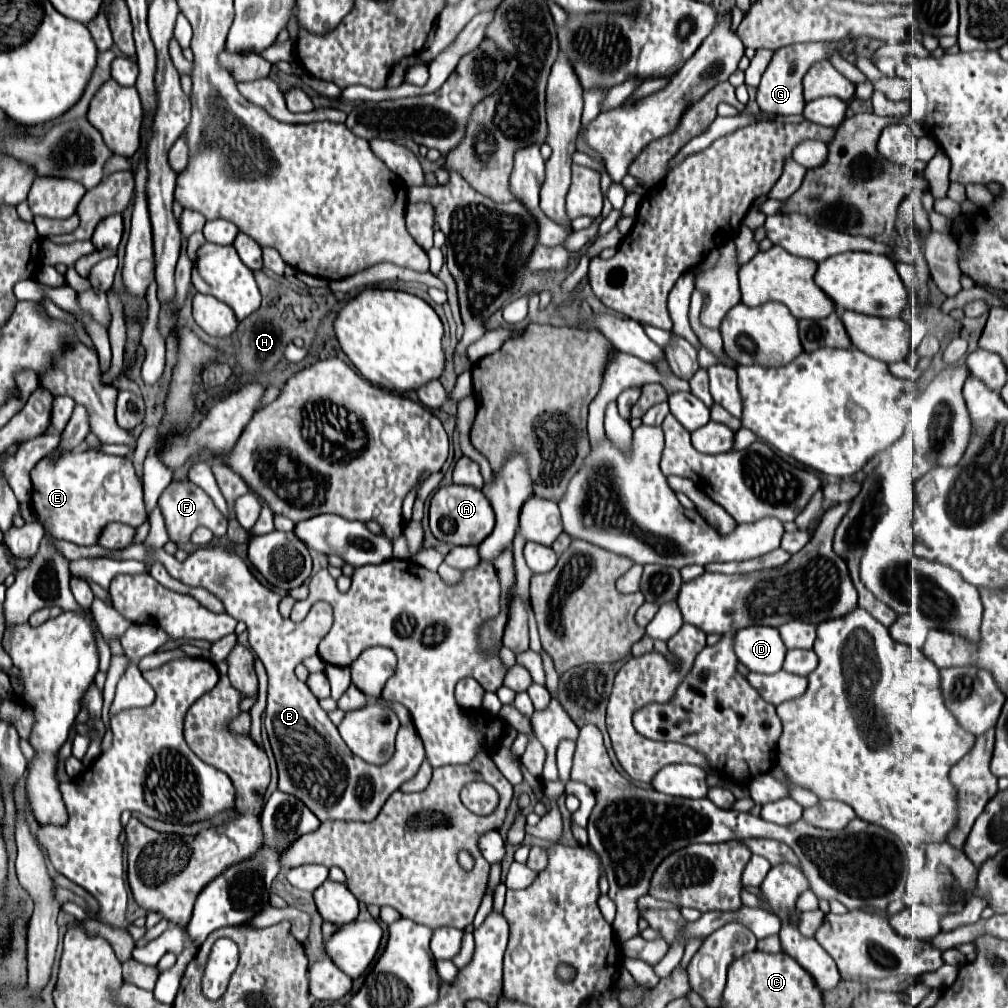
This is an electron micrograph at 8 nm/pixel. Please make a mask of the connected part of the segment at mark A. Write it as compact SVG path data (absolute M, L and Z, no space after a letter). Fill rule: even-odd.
M447 485L433 495L429 521L431 533L439 541L451 545L479 545L495 527L495 511L491 511L491 501L481 489L469 485Z

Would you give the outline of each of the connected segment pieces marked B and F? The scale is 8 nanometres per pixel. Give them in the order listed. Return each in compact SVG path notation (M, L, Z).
M55 541L55 547L67 559L81 557L115 557L115 559L137 559L147 567L161 563L171 577L179 579L191 587L205 587L213 595L217 595L225 611L245 621L249 633L249 645L255 655L263 661L269 675L269 695L263 725L267 729L277 769L279 769L279 789L283 793L295 795L301 799L321 821L325 819L341 819L341 821L371 821L379 815L387 797L399 789L411 775L417 773L419 765L425 759L423 743L413 725L401 725L397 733L397 749L395 755L383 765L371 765L363 759L355 757L341 739L337 727L331 723L327 713L319 707L317 697L309 691L305 683L301 683L293 669L303 661L303 657L317 653L317 645L321 637L325 637L333 625L333 609L329 603L319 601L313 605L311 613L301 623L293 623L291 619L279 613L281 595L261 585L251 573L249 565L243 557L237 555L233 545L205 545L195 549L185 561L177 561L163 547L149 549L143 543L135 543L123 551L105 549L101 545L79 547L69 541Z
M173 481L165 491L163 495L159 497L159 507L165 515L165 525L167 525L167 533L169 533L169 539L175 541L177 545L185 545L189 541L189 535L197 529L197 527L207 527L213 531L215 537L223 537L227 533L227 519L219 513L219 509L213 505L211 497L197 485L193 485L191 481L183 481L183 483L177 483Z

